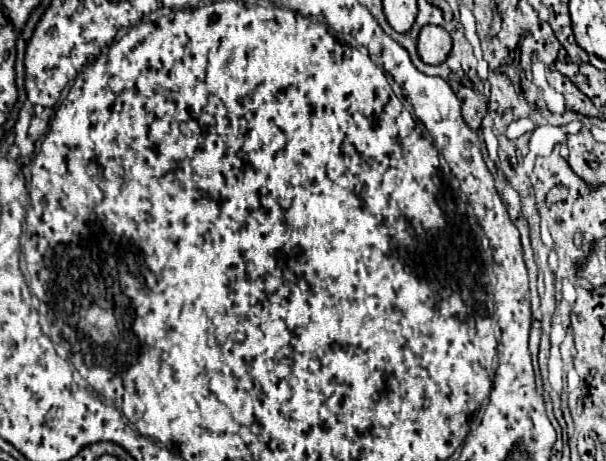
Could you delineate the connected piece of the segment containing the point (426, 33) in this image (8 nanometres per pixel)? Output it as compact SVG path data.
M427 24L417 38L417 52L425 64L441 64L451 50L451 36L445 28Z

